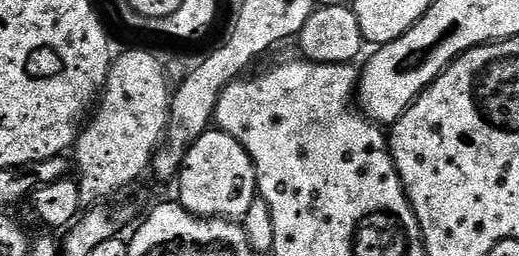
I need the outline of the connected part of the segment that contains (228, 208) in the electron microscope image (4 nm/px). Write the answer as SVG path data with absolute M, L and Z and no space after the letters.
M219 129L203 131L188 147L180 162L180 196L178 202L191 215L200 219L230 219L242 221L250 213L250 205L258 198L256 170L250 153Z

